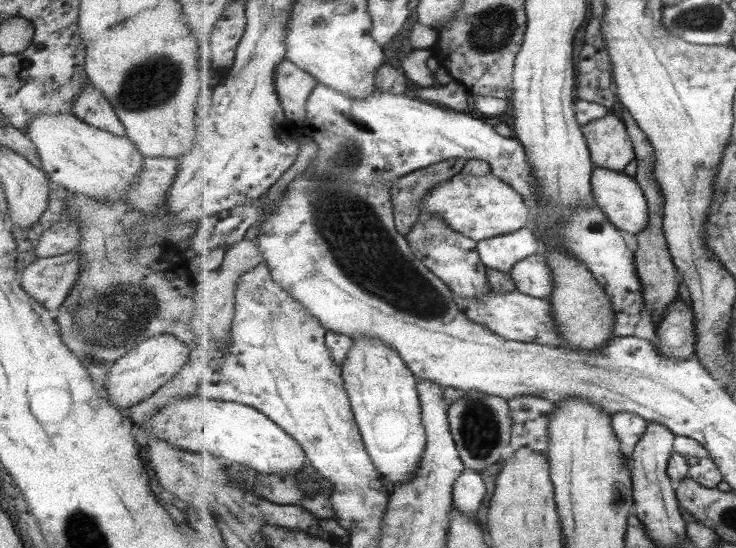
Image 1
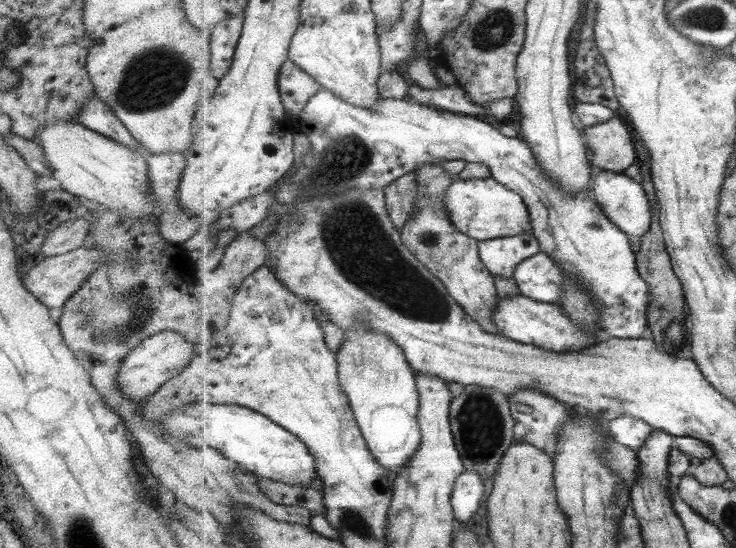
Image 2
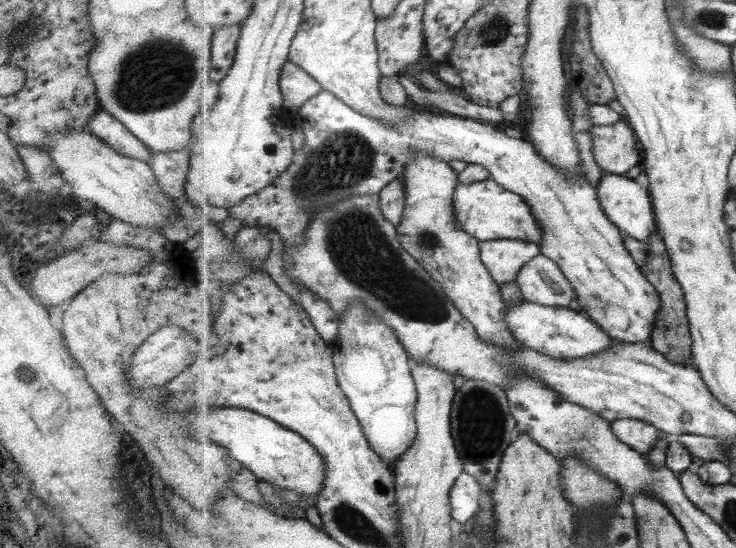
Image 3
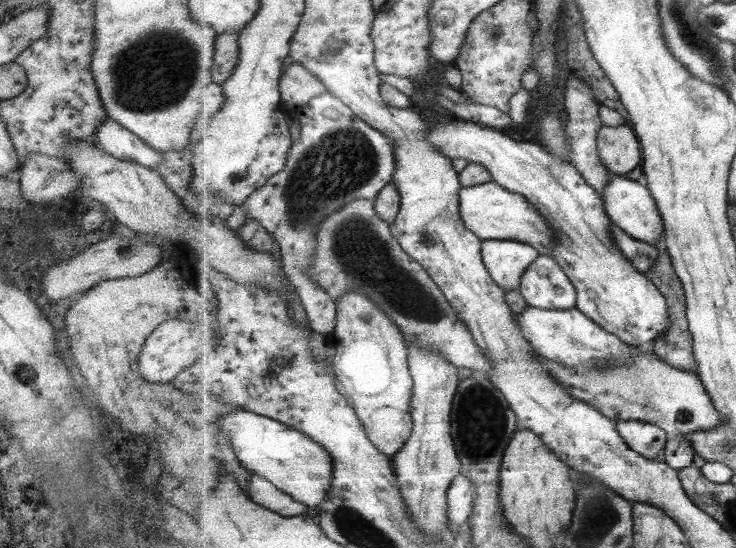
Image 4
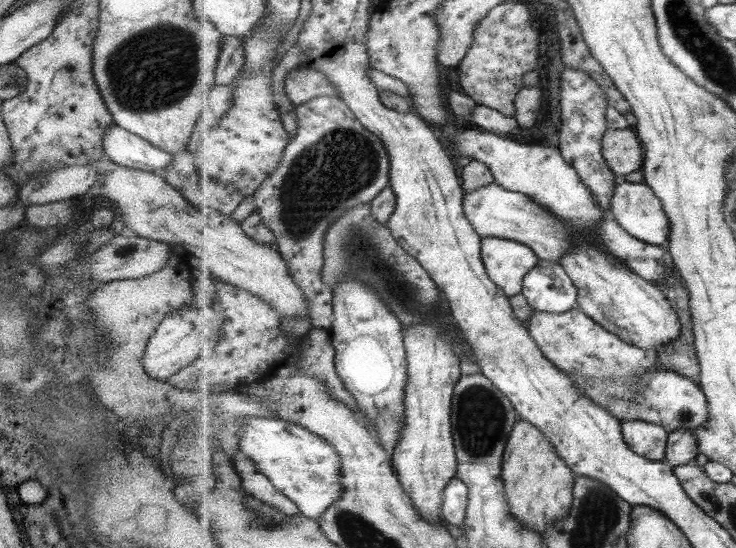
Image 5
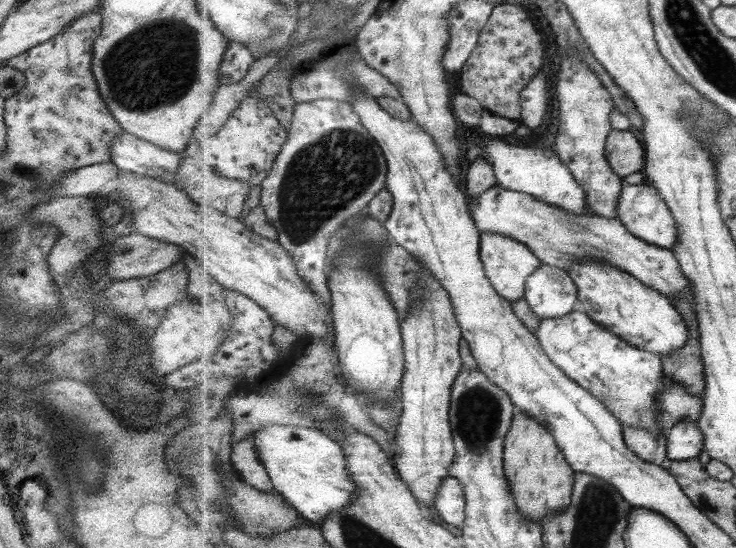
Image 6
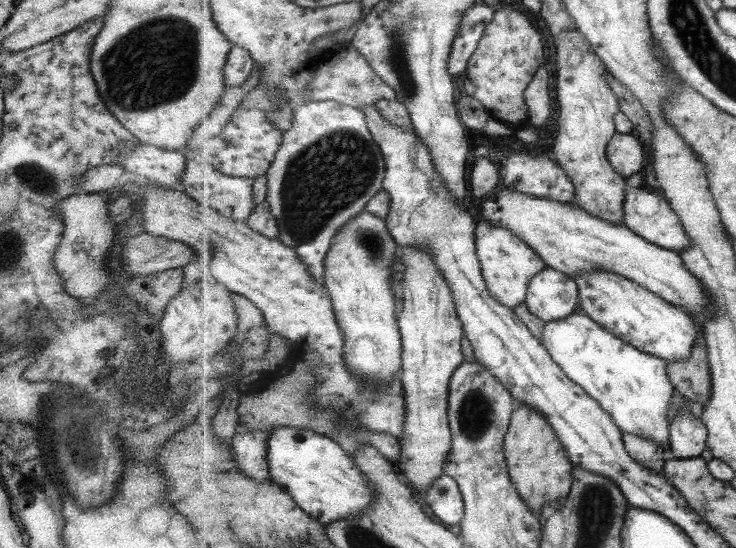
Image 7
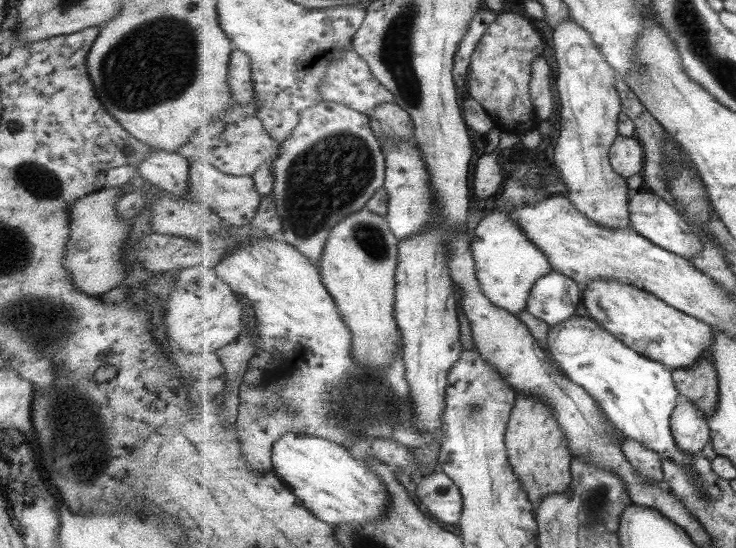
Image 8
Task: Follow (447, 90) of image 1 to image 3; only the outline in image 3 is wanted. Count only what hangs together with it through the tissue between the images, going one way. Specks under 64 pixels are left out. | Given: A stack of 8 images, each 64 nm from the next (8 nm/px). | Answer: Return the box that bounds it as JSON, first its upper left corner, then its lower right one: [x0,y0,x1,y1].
[395,75,523,124]

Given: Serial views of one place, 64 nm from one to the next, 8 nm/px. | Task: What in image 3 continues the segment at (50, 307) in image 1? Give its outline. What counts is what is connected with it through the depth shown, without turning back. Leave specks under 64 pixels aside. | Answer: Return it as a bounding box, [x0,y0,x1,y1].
[28,239,151,310]

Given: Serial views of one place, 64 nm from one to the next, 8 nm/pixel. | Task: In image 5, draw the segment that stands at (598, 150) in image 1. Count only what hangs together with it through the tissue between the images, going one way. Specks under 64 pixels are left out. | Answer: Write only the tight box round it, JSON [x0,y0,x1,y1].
[602,128,645,179]

